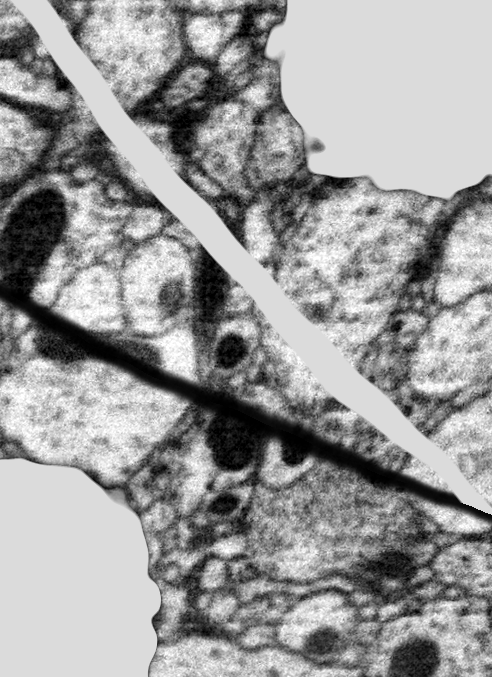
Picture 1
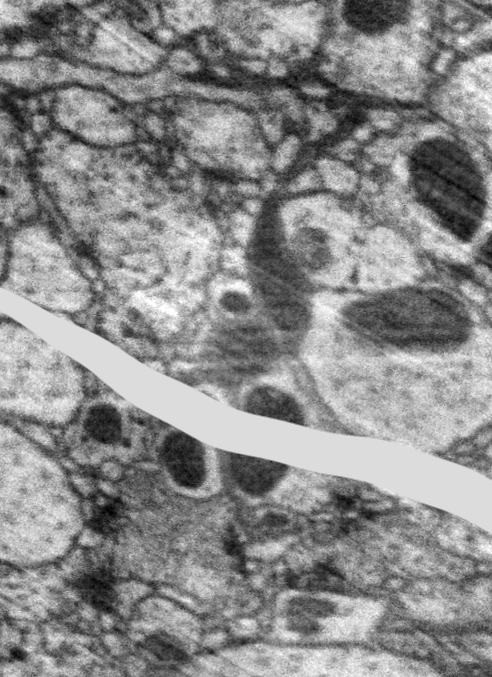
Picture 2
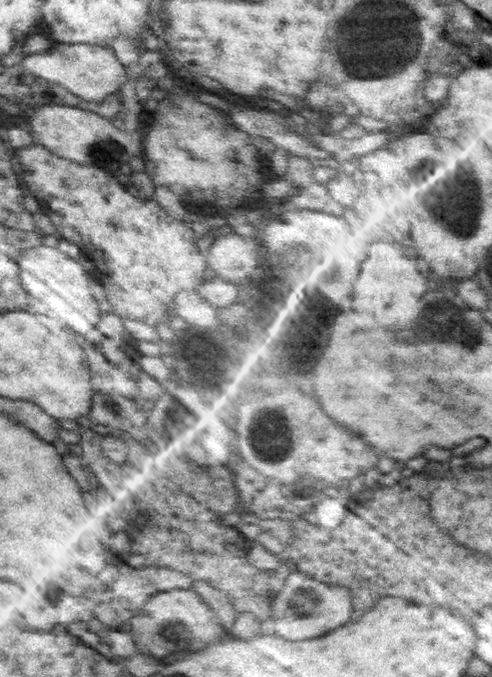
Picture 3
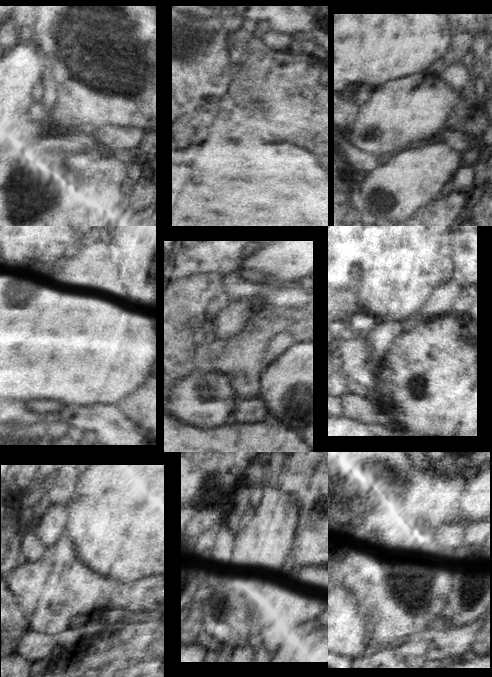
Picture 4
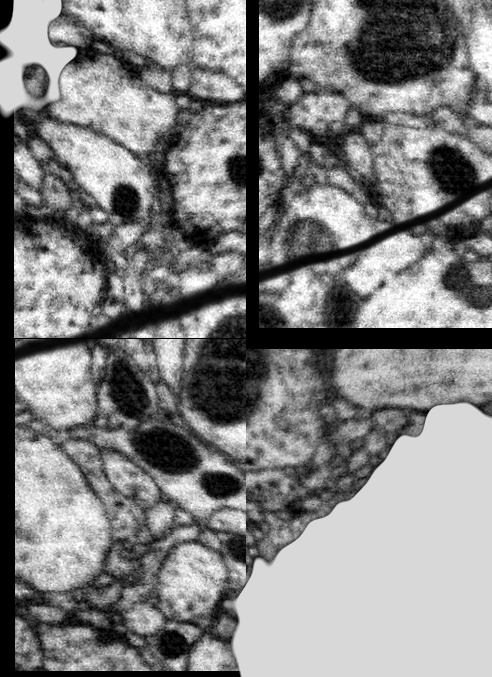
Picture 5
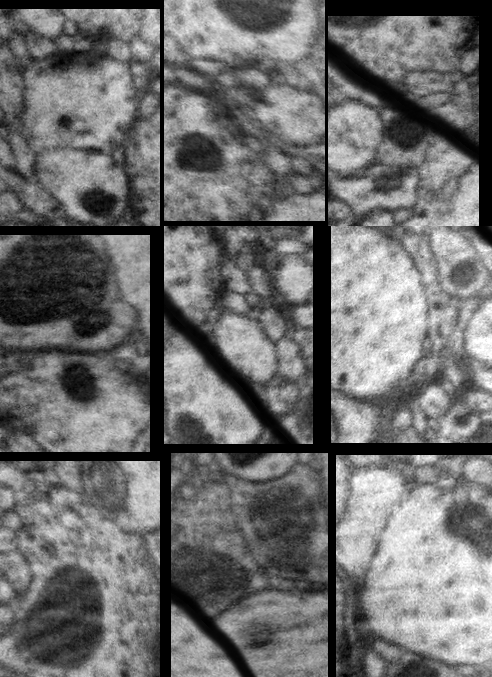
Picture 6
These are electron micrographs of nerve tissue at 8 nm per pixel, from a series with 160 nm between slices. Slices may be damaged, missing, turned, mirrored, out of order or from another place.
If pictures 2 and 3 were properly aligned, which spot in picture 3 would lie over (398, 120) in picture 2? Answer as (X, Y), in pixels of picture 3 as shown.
(393, 146)

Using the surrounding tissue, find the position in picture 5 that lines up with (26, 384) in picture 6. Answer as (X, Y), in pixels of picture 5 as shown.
(396, 156)

